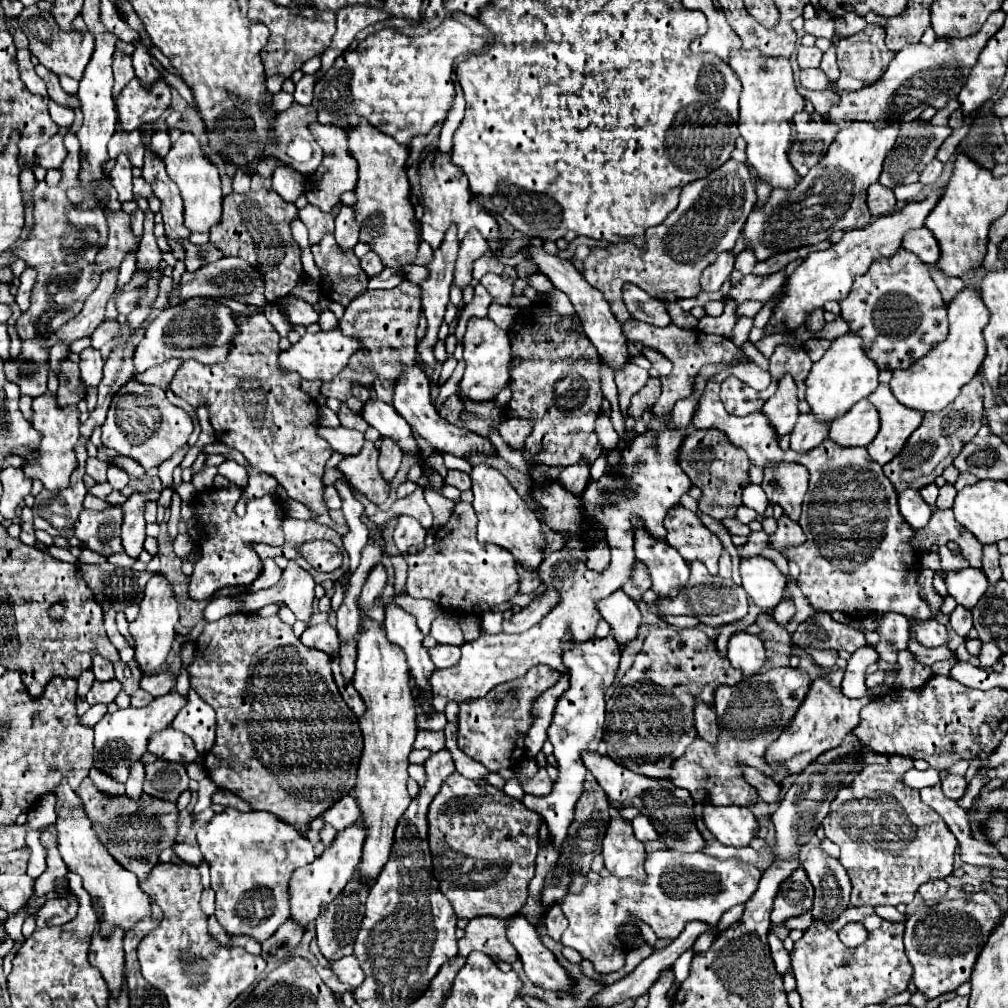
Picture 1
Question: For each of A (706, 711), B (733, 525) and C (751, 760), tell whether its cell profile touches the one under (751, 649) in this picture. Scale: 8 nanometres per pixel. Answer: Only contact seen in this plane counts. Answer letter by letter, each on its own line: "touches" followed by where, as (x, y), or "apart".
A: apart
B: apart
C: touches (751, 675)

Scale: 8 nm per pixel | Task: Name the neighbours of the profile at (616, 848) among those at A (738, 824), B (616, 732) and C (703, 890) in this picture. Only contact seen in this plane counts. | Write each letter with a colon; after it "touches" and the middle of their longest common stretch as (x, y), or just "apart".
A: apart
B: apart
C: touches (632, 878)

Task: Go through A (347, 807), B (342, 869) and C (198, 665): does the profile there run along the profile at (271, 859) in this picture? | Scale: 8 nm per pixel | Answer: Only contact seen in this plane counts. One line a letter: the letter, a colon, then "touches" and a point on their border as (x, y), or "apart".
A: apart
B: touches (289, 887)
C: touches (279, 818)

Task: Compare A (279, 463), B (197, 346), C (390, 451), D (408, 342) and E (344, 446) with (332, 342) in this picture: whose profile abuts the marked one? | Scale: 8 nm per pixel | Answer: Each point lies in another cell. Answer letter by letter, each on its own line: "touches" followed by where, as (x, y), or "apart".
A: touches (287, 370)
B: apart
C: apart
D: touches (351, 336)
E: apart

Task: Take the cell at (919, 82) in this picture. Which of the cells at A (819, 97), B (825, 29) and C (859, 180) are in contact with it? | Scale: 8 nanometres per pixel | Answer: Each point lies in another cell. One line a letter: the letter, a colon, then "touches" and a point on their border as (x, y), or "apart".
A: touches (835, 105)
B: apart
C: touches (874, 121)

